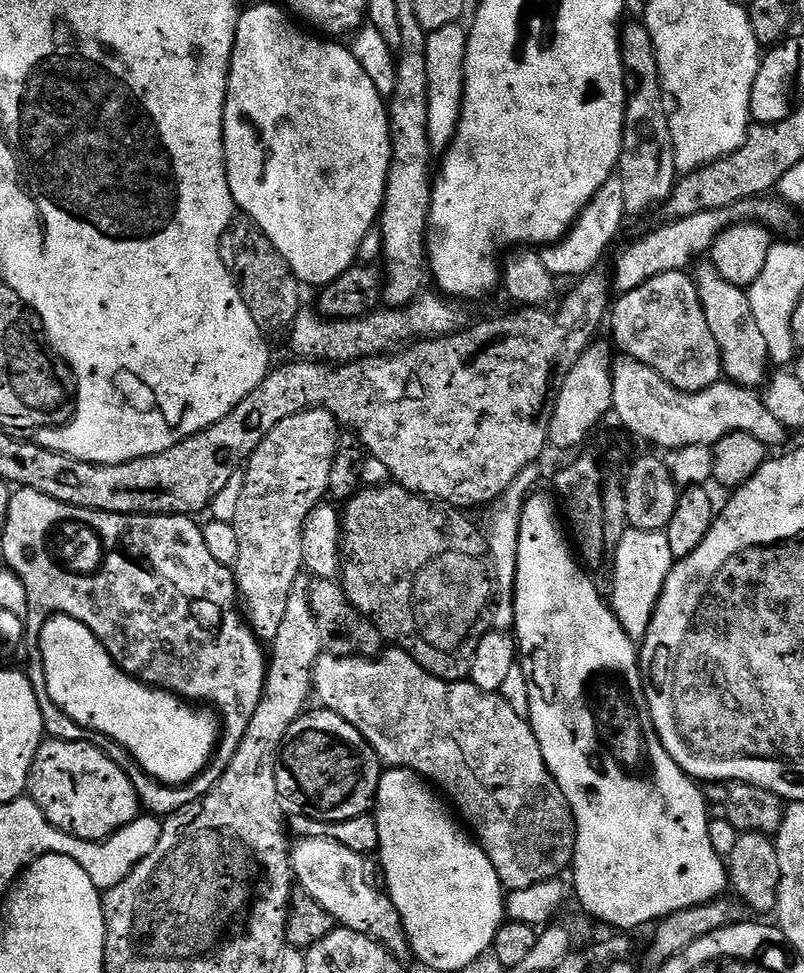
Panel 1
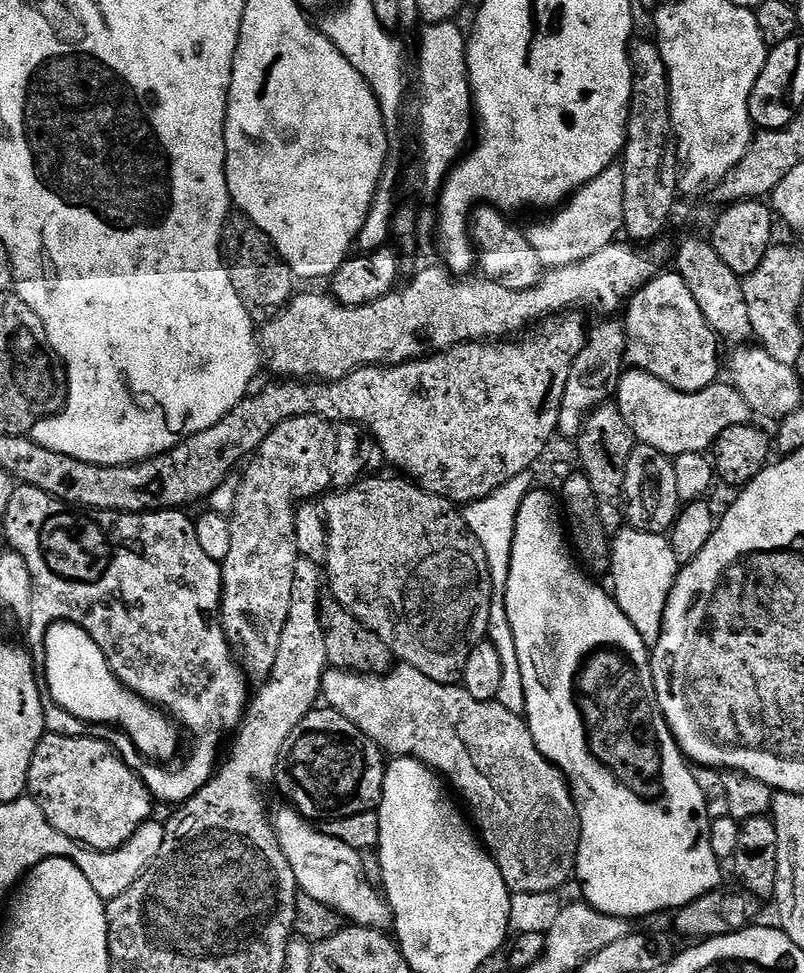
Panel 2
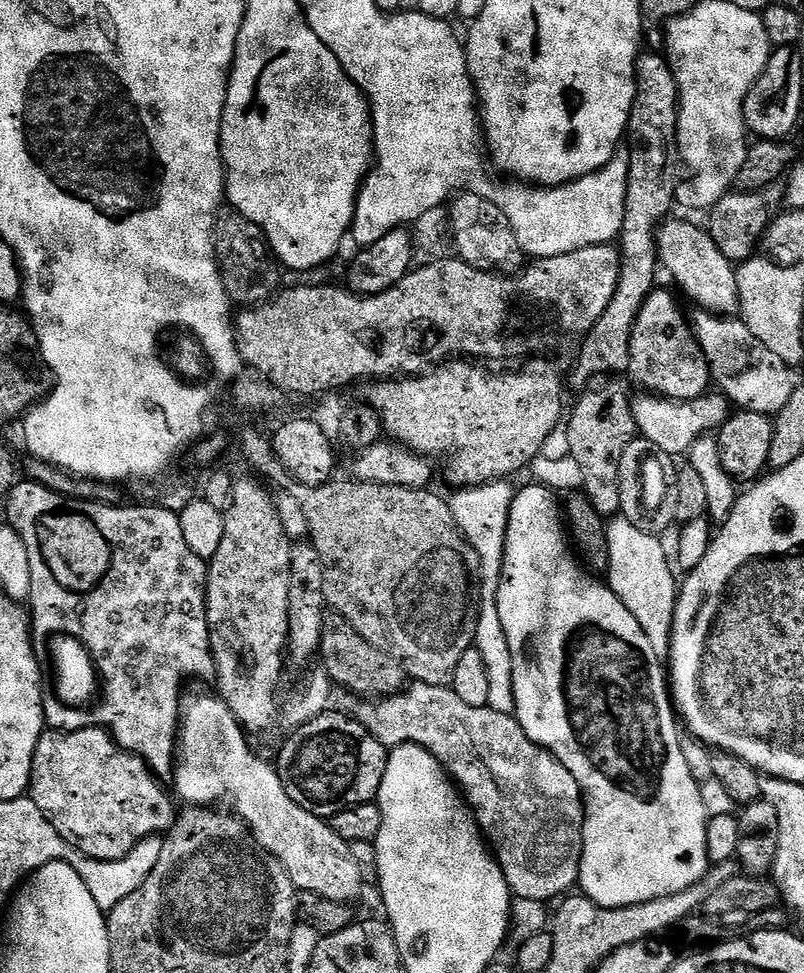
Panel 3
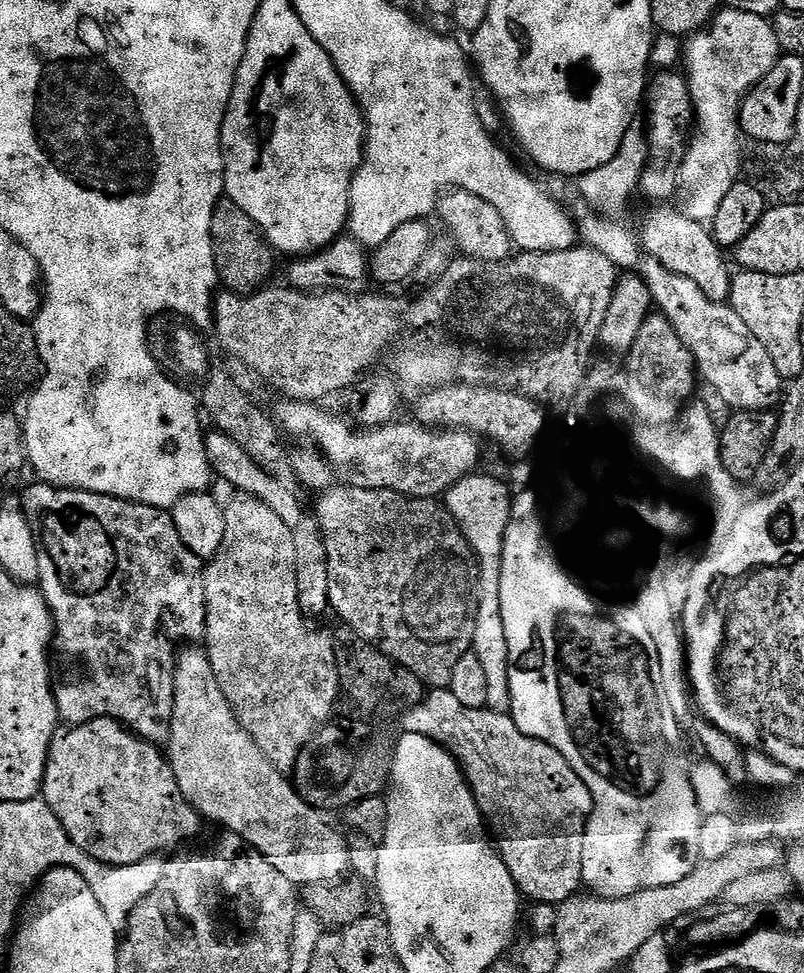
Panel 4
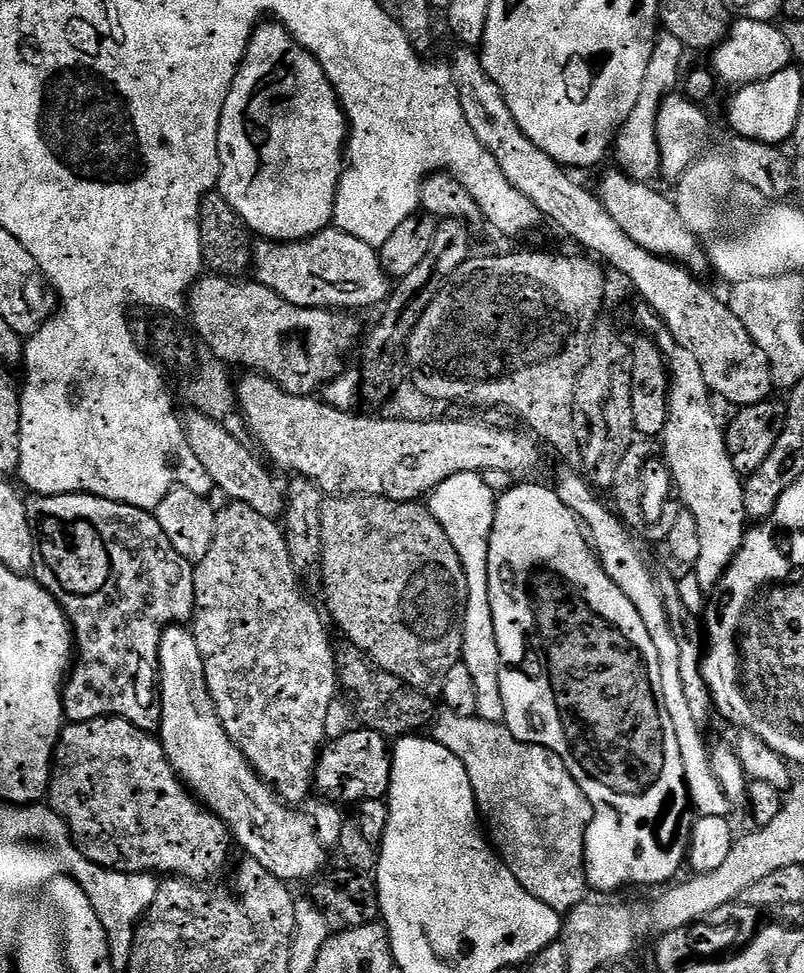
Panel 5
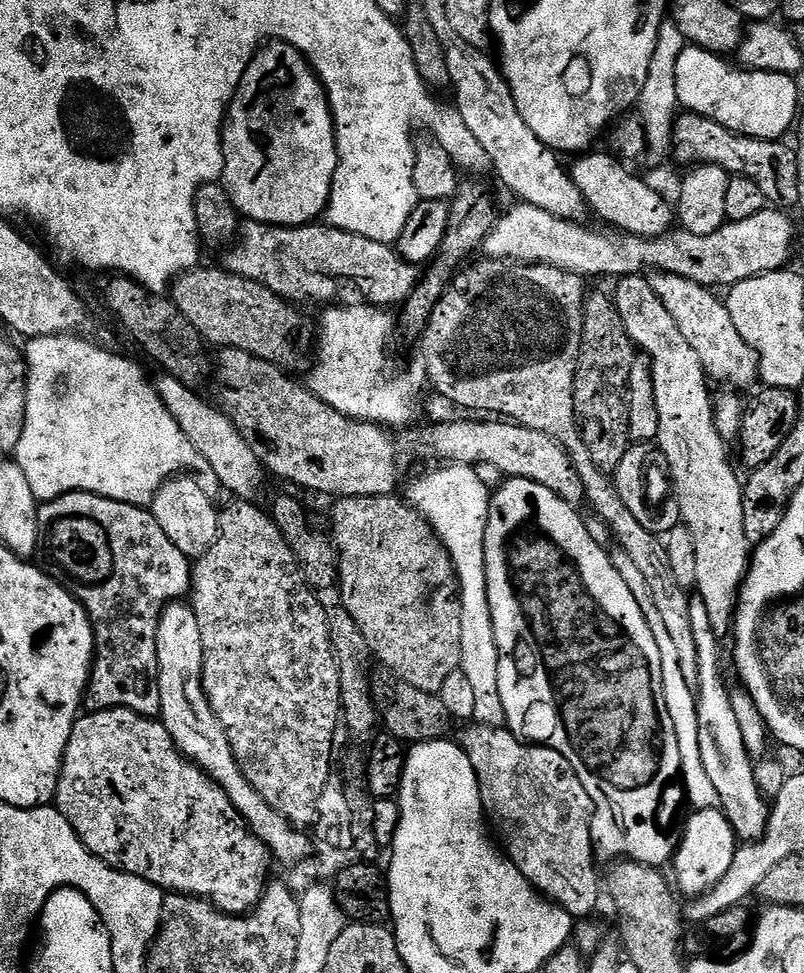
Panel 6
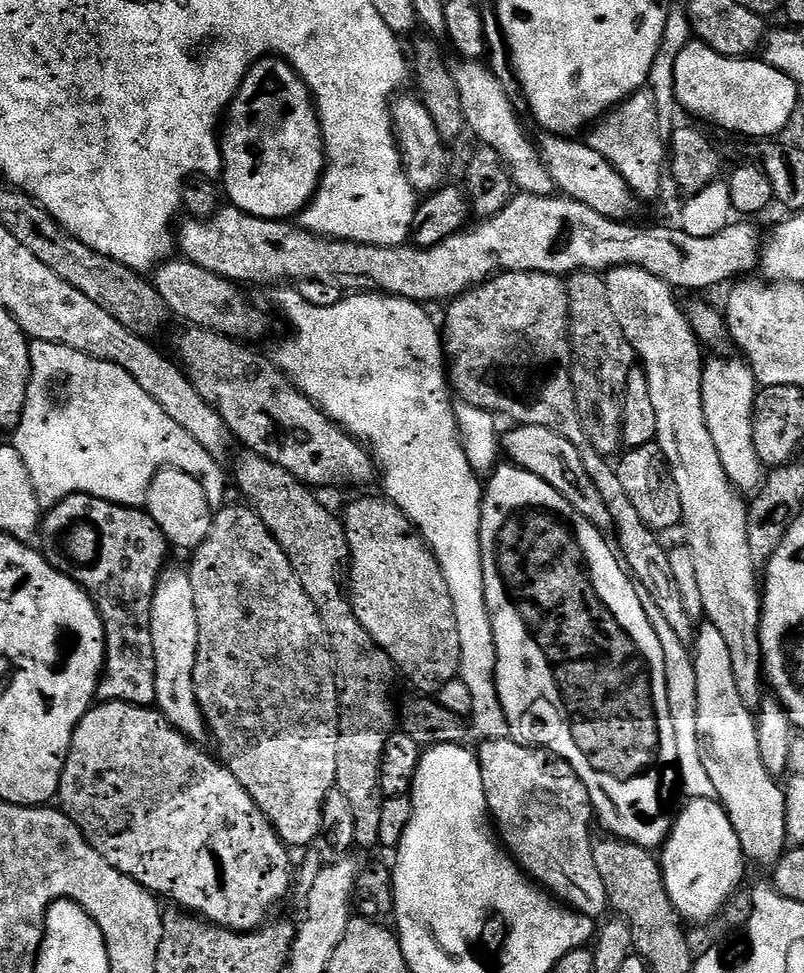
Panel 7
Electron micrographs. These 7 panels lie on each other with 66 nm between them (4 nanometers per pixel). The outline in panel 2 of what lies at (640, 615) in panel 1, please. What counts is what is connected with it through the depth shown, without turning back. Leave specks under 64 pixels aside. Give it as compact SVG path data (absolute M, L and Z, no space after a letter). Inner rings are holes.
M628 526L614 536L612 545L612 570L617 590L614 595L617 606L634 622L634 630L642 638L654 642L662 634L662 622L666 614L666 602L672 593L676 575L681 565L674 558L674 550L667 535L659 536Z

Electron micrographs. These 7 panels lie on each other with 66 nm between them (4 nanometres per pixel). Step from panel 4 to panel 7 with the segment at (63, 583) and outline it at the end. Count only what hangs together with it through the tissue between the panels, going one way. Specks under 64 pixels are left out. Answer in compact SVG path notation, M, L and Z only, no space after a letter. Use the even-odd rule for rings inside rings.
M67 496L43 513L38 529L44 535L42 551L53 566L67 574L79 588L84 588L96 604L104 620L104 670L100 674L97 697L107 702L117 700L151 708L156 703L156 663L150 634L152 599L160 577L166 571L164 559L170 553L168 539L162 534L158 522L143 507L127 508L111 504L108 500L93 496Z

